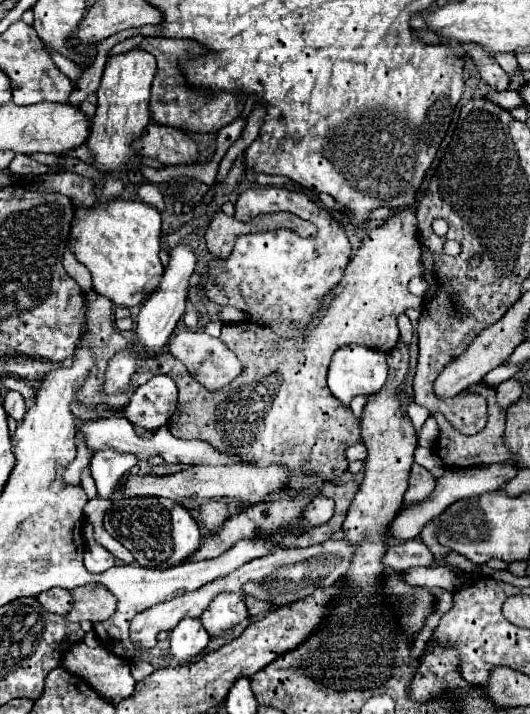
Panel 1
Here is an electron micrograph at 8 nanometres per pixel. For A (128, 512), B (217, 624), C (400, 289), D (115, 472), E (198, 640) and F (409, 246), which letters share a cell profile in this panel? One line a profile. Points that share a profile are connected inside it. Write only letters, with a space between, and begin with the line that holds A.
A
B
C F
D
E

